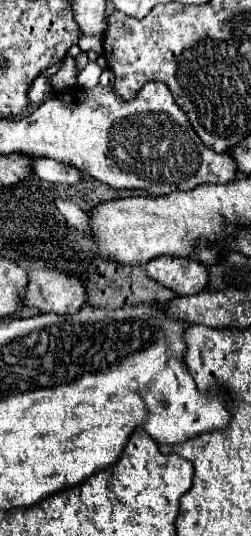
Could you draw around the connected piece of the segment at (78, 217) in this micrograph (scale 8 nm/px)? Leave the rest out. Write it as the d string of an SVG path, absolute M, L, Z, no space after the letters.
M57 200L57 210L67 218L67 222L73 226L73 228L77 228L79 232L83 230L83 232L91 232L89 230L89 216L79 208L79 206L75 206L75 204L71 204L71 202L63 202L63 200Z

